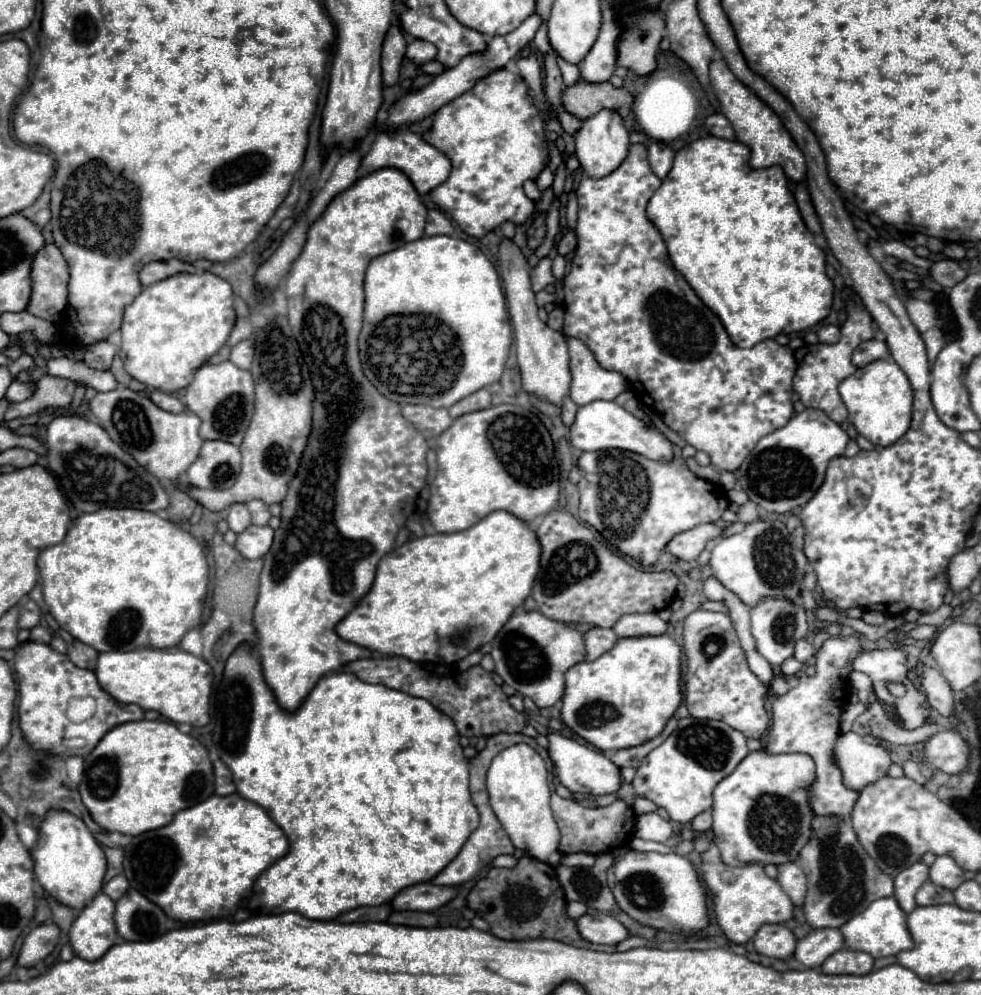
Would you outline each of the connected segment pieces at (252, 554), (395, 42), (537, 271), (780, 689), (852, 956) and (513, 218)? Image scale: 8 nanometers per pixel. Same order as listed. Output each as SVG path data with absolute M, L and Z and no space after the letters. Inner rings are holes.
M249 526L243 534L237 536L235 548L247 558L247 560L259 560L267 550L271 550L275 530L269 526Z
M395 22L389 28L389 32L385 36L385 42L383 42L383 56L381 56L383 84L391 86L391 84L397 82L397 78L399 78L399 66L401 66L401 60L405 56L405 48L407 48L407 42L405 42L403 30Z
M543 258L537 268L531 270L531 284L533 284L533 292L541 292L547 284L553 282L553 274L551 274L551 258Z
M775 668L775 670L773 670L773 674L775 674L775 678L773 678L773 686L771 686L771 690L773 690L777 696L779 696L779 694L787 694L789 684L787 684L787 680L783 678L781 670L779 670L779 668Z
M841 948L823 962L821 970L825 974L869 974L873 970L873 958L867 952Z
M503 70L503 74L491 72L483 76L471 90L459 98L453 98L447 106L441 106L433 114L433 126L423 134L423 140L443 150L451 158L453 170L449 178L433 188L429 196L459 224L467 236L479 240L503 222L513 222L519 226L533 218L535 204L525 196L523 182L537 180L549 160L549 150L545 142L545 122L539 116L539 108L533 106L529 86L519 74Z

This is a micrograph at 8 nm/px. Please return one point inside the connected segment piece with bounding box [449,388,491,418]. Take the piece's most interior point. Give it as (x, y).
(481, 399)

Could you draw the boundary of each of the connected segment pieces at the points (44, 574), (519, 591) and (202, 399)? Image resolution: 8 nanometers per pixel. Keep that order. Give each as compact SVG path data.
M103 508L91 514L81 514L71 530L67 532L65 540L45 548L39 558L37 558L37 566L39 566L39 574L41 574L41 582L43 582L43 598L45 604L49 608L49 612L53 614L53 618L59 622L59 626L63 630L67 630L73 638L81 640L83 644L95 648L97 652L103 650L141 650L143 646L151 646L151 648L175 648L179 646L181 638L199 626L201 622L201 614L203 614L203 600L207 594L207 582L209 582L209 568L207 568L207 560L203 554L203 546L199 544L197 538L193 538L189 532L185 532L181 526L159 518L153 512L145 512L145 510L135 510L135 508Z
M497 510L475 526L455 534L431 534L405 542L379 560L371 590L335 626L345 642L383 656L403 656L411 662L453 664L491 642L507 618L531 594L539 572L541 546L533 528L509 512Z
M233 362L203 364L187 386L183 402L201 418L199 434L203 440L223 440L241 446L243 434L255 414L255 380L249 370L237 368Z

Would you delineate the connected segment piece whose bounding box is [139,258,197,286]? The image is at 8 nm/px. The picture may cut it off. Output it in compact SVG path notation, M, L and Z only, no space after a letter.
M171 258L171 260L163 260L163 262L149 262L143 266L139 278L141 278L141 284L143 286L149 286L149 284L155 284L159 280L165 280L169 276L175 276L175 274L181 274L181 272L195 272L197 268L189 262L183 262L179 258Z

